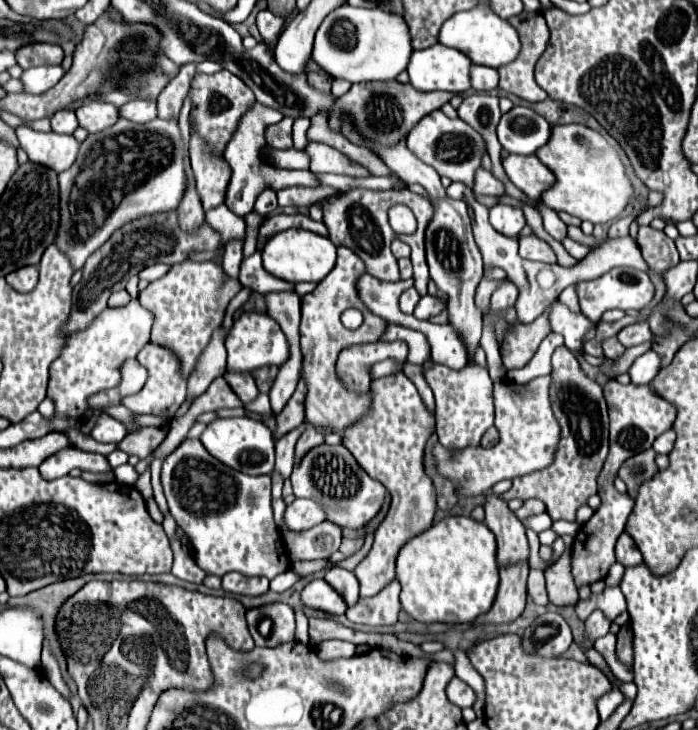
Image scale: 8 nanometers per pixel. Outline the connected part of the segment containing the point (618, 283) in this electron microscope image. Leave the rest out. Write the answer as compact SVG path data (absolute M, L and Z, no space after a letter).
M615 267L615 269L611 269L609 273L605 273L599 279L577 283L577 295L579 295L581 311L593 323L599 323L599 317L603 315L603 311L616 308L624 311L645 309L655 297L655 285L649 279L649 275L643 273L643 271L631 269L631 267Z

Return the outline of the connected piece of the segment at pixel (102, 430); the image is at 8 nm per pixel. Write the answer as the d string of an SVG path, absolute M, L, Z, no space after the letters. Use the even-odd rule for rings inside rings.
M101 413L101 417L97 419L97 423L91 431L91 437L99 443L119 443L125 435L127 435L127 429L105 413Z

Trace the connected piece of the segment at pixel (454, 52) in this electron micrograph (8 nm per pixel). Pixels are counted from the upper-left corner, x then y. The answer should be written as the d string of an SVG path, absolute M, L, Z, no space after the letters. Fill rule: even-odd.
M437 43L423 51L413 51L407 73L411 85L419 91L467 93L471 89L471 65L463 51Z

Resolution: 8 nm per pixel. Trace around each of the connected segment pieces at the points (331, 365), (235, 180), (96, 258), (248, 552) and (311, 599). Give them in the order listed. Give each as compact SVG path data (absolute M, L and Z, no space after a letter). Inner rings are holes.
M341 245L337 249L337 263L333 271L323 281L317 283L315 291L301 297L301 353L303 353L303 375L309 389L305 399L305 417L323 435L337 431L343 433L347 425L355 423L357 419L361 419L361 415L367 415L367 409L371 409L371 391L367 393L349 391L335 369L337 357L345 347L379 341L389 327L389 321L379 315L373 315L359 297L357 283L365 273L367 273L365 263L351 249ZM349 307L359 309L365 317L363 325L355 331L345 329L341 323L341 313Z
M253 103L249 107L249 111L239 119L239 125L237 125L237 131L233 133L231 141L227 143L225 147L225 159L229 161L231 169L233 169L233 177L231 177L231 183L227 187L227 199L225 199L225 205L239 217L247 215L249 211L253 211L253 205L259 197L261 191L265 189L283 189L283 187L289 187L289 185L307 185L307 187L313 187L313 185L319 185L315 175L311 171L283 171L279 167L269 167L261 161L259 157L259 147L265 145L265 127L271 125L271 123L279 123L283 119L283 113L277 111L277 109L271 109L267 105L261 105L261 103Z
M167 211L159 215L147 215L143 219L135 219L131 223L125 223L99 251L89 255L85 267L83 267L83 279L79 285L73 287L73 311L63 327L65 333L83 331L83 327L89 327L95 317L107 307L107 299L113 291L125 289L129 277L139 275L149 265L155 263L167 263L175 265L189 257L191 251L203 251L203 249L217 249L221 245L221 235L205 221L201 223L193 233L183 231L179 225L177 211Z
M185 439L165 457L161 485L173 519L191 537L197 565L207 573L223 577L229 571L239 571L273 579L291 567L273 521L269 475L251 477L233 471L209 455L199 439Z
M313 579L307 583L307 587L301 593L303 605L311 609L321 609L333 615L341 615L347 609L347 603L343 603L343 595L339 595L325 579Z

